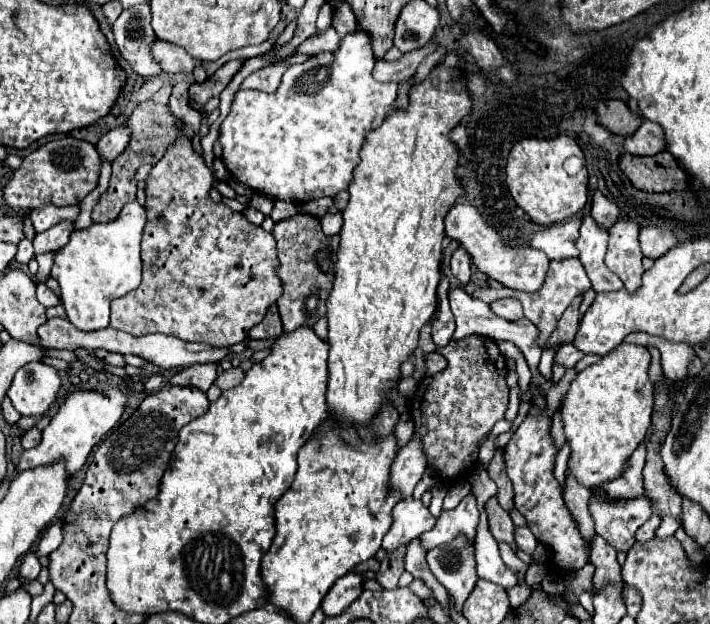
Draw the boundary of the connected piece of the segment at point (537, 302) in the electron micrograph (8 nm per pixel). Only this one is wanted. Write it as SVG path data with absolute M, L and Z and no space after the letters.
M570 258L570 260L562 260L562 262L552 262L550 264L550 270L548 270L548 276L546 276L546 282L544 286L540 288L540 292L536 294L516 294L514 290L508 290L508 288L478 288L471 295L490 304L497 299L512 297L518 298L524 306L524 316L538 328L538 338L536 338L536 344L544 350L546 348L546 342L550 338L550 334L554 332L556 328L556 322L560 320L560 316L564 314L564 310L570 306L570 302L578 296L578 294L584 294L586 290L590 290L590 280L584 272L584 266L580 264L578 258Z

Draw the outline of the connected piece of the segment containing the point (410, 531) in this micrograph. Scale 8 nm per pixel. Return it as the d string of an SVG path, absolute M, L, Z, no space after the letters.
M404 498L394 506L394 522L384 536L382 548L386 552L392 552L414 538L420 538L424 532L432 530L436 524L436 518L430 514L430 510L422 504L422 500L416 498Z

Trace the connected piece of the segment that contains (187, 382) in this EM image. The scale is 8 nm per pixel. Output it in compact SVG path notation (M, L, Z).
M208 364L208 366L190 366L184 368L180 372L176 372L170 380L172 386L196 386L200 390L208 390L210 384L214 382L218 374L218 366L216 364Z

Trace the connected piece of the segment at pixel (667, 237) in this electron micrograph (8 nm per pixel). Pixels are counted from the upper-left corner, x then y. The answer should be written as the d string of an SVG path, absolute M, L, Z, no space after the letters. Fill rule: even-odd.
M644 226L640 228L640 248L646 258L660 258L664 256L672 246L676 246L676 236L672 230L662 226Z

